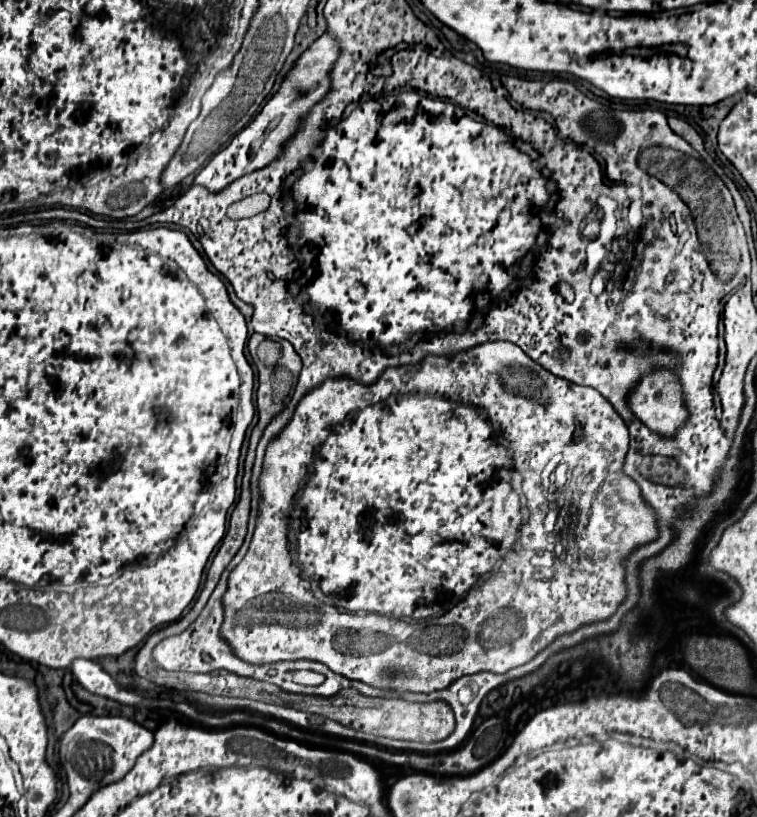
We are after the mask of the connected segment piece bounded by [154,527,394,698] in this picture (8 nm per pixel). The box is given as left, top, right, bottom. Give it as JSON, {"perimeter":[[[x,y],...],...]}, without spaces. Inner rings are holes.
{"perimeter":[[[248,527],[246,539],[244,539],[244,543],[242,543],[238,555],[234,555],[234,559],[228,563],[228,569],[222,573],[220,583],[218,583],[218,587],[214,589],[214,593],[212,593],[208,605],[204,607],[204,611],[198,615],[198,619],[196,619],[196,621],[194,621],[194,623],[192,623],[192,625],[190,625],[182,635],[168,637],[168,639],[164,639],[162,643],[158,643],[158,645],[154,647],[154,661],[156,661],[162,669],[166,669],[166,671],[212,673],[212,671],[220,671],[220,669],[224,669],[224,671],[230,671],[230,673],[234,673],[234,675],[242,675],[242,677],[252,677],[252,679],[258,679],[258,681],[274,683],[274,685],[278,685],[282,691],[298,693],[298,695],[302,693],[302,695],[332,697],[332,695],[336,695],[340,689],[356,689],[358,693],[362,693],[369,697],[392,698],[394,692],[384,692],[384,690],[368,687],[368,685],[358,683],[358,681],[350,681],[350,679],[346,679],[346,677],[342,677],[342,675],[332,673],[332,671],[330,671],[326,665],[322,665],[322,663],[314,663],[314,661],[282,661],[282,663],[272,663],[272,665],[248,665],[248,663],[240,661],[236,655],[232,655],[228,643],[226,643],[226,641],[220,637],[220,633],[218,633],[218,631],[220,631],[220,625],[222,625],[222,613],[224,613],[224,611],[222,611],[222,603],[220,603],[220,599],[222,599],[222,595],[224,595],[224,591],[226,591],[226,581],[228,581],[230,571],[232,571],[232,569],[242,561],[242,557],[246,555],[248,545],[250,545],[250,539],[252,539],[252,531],[250,531],[250,527]],[[300,669],[318,671],[318,673],[322,673],[322,675],[326,677],[326,681],[324,681],[322,685],[318,685],[318,687],[296,687],[296,683],[292,683],[292,681],[284,681],[284,679],[282,679],[284,671],[300,671]]]}

